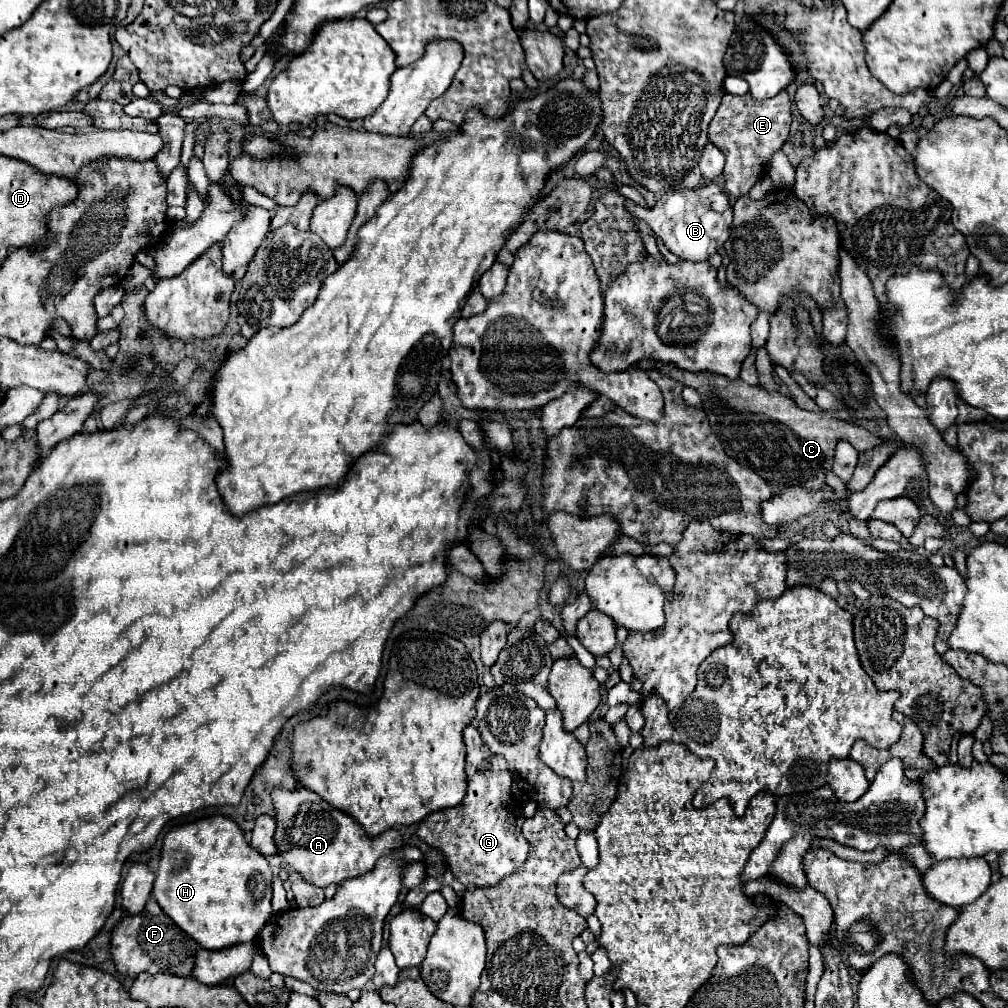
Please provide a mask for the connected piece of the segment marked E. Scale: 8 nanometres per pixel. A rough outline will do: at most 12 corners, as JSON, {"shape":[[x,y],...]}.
{"shape":[[787,92],[725,94],[707,134],[723,190],[745,196],[791,126]]}

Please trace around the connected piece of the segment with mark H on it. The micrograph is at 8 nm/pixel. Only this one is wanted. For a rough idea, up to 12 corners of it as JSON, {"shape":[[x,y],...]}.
{"shape":[[237,822],[167,832],[153,896],[207,950],[273,916]]}

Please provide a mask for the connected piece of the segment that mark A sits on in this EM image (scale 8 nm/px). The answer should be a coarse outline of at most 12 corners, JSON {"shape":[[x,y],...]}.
{"shape":[[307,788],[275,790],[275,844],[325,888],[403,844]]}

